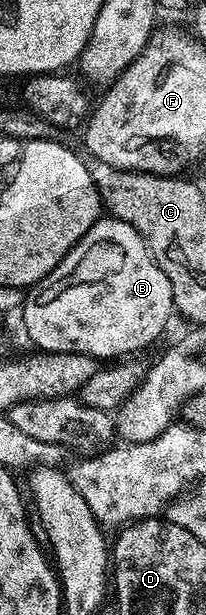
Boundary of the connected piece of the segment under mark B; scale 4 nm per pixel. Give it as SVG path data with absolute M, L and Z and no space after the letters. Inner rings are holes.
M103 216L49 276L26 291L21 315L32 347L40 351L119 360L145 349L166 328L174 310L169 276L161 272L142 234L120 218Z

